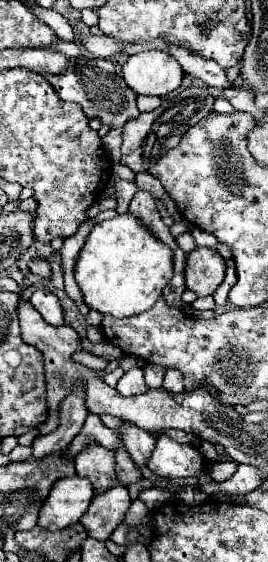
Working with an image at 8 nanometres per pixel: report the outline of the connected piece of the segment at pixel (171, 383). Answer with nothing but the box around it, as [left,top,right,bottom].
[164,370,184,392]

